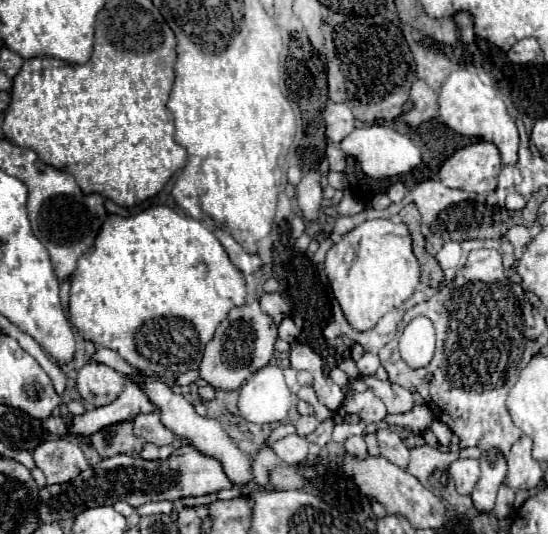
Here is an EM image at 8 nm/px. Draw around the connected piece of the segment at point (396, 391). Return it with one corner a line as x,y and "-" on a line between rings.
367,375
361,379
385,403
389,413
407,413
413,407
413,395
409,389
395,385
391,381
379,381
375,375

